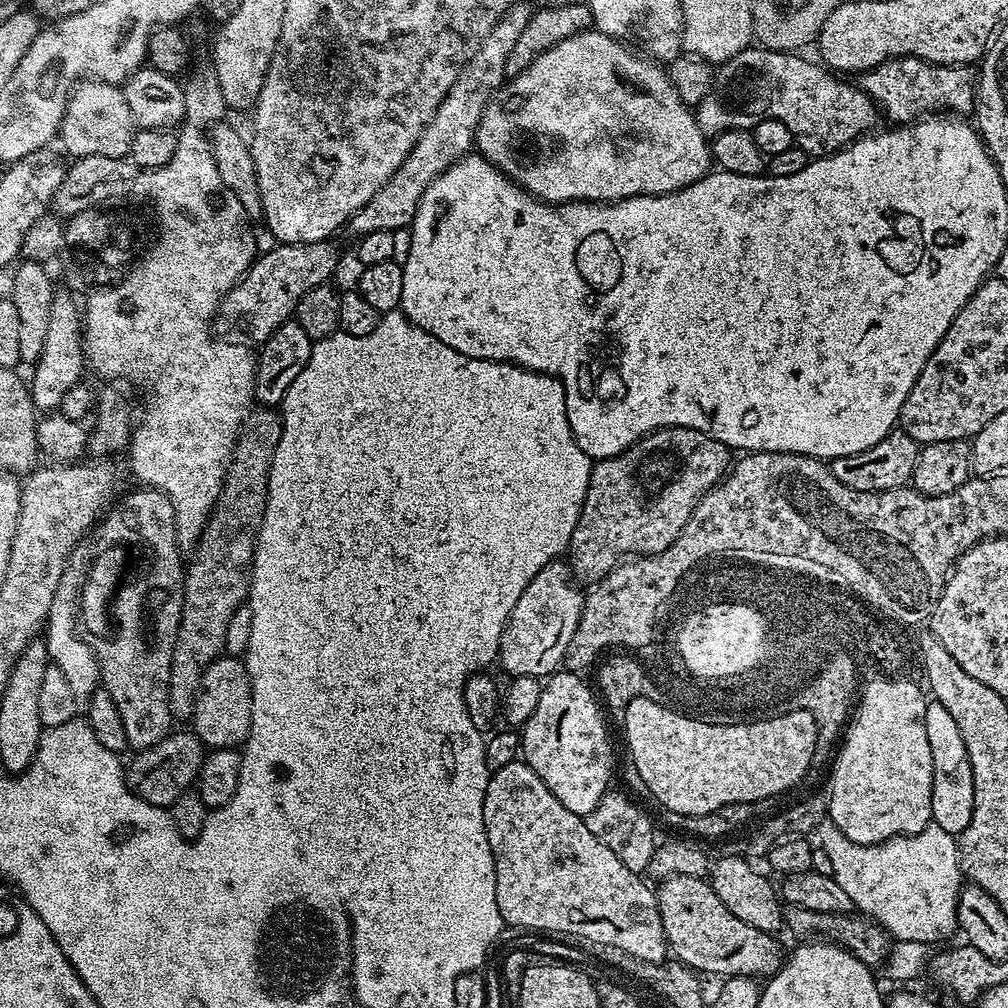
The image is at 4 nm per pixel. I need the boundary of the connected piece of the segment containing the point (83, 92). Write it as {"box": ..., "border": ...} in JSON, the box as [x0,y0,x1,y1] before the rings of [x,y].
{"box":[58,78,137,158],"border":[[[89,78],[72,89],[72,95],[68,97],[68,108],[60,123],[58,140],[64,143],[63,151],[68,151],[72,158],[122,158],[131,153],[132,139],[137,130],[123,87]]]}

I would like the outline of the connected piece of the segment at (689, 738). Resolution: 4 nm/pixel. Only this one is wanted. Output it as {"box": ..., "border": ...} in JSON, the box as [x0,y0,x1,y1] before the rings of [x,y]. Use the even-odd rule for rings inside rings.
{"box":[624,694,816,816],"border":[[[643,694],[636,696],[624,708],[624,740],[632,755],[632,764],[648,792],[664,808],[676,816],[701,816],[731,804],[755,805],[756,800],[768,800],[788,792],[800,779],[808,776],[810,757],[816,752],[812,739],[812,713],[794,710],[752,723],[714,725],[680,719],[668,707],[647,701]]]}

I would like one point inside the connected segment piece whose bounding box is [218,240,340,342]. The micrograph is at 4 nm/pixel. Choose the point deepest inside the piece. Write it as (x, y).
(266, 297)

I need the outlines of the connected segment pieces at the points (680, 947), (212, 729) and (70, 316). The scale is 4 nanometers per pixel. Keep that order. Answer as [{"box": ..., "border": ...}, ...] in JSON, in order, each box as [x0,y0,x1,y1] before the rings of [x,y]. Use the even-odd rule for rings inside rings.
[{"box":[656,876,786,978],"border":[[[671,876],[659,881],[656,901],[671,955],[697,973],[713,972],[719,978],[770,978],[784,964],[786,952],[780,949],[777,937],[771,932],[754,930],[742,918],[730,914],[703,876]]]},{"box":[190,654,252,749],"border":[[[221,654],[206,670],[190,721],[205,749],[239,749],[247,740],[252,725],[252,680],[243,659]]]},{"box":[30,291,86,414],"border":[[[53,291],[50,306],[50,330],[46,330],[46,346],[42,346],[42,354],[31,369],[30,391],[37,413],[51,414],[59,409],[62,398],[70,386],[81,383],[85,379],[86,349],[82,339],[82,308],[71,291]]]}]

